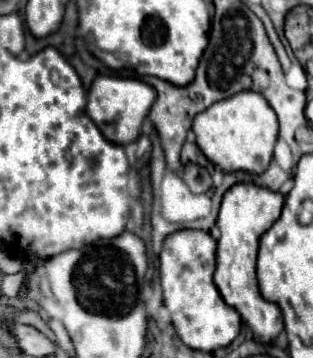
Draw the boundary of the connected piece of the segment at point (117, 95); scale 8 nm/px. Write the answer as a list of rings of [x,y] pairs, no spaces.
[[[98,75],[92,81],[92,87],[88,91],[86,113],[110,141],[118,145],[126,145],[126,143],[132,143],[140,135],[142,121],[148,115],[154,99],[156,99],[156,91],[140,79]]]

